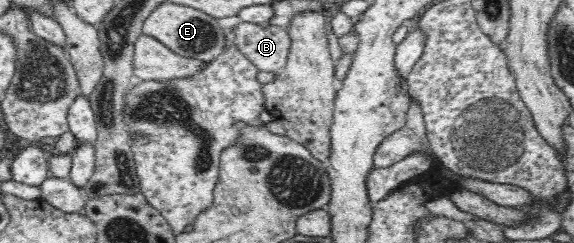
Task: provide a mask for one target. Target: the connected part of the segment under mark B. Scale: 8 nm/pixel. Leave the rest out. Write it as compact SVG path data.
M242 22L236 27L234 47L258 69L258 72L269 72L277 74L287 63L288 50L290 48L290 37L285 27L260 26L256 23Z

